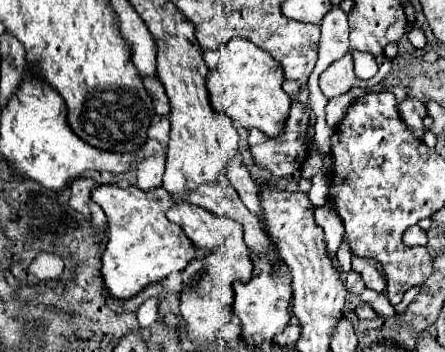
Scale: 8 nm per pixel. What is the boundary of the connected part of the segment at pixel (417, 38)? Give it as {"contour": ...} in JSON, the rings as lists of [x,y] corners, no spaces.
{"contour":[[[415,23],[411,24],[411,28],[407,33],[407,37],[411,44],[417,49],[423,49],[426,46],[427,39],[423,30]]]}

